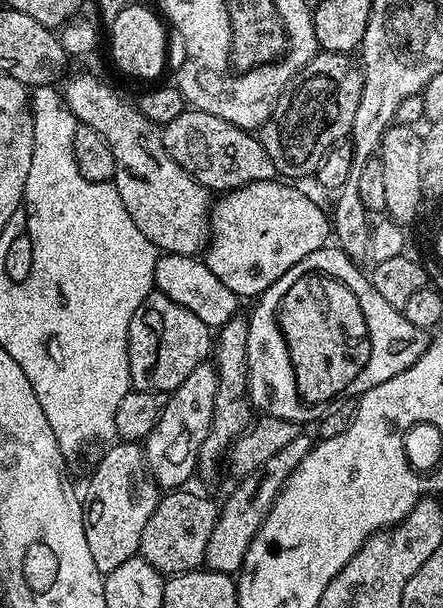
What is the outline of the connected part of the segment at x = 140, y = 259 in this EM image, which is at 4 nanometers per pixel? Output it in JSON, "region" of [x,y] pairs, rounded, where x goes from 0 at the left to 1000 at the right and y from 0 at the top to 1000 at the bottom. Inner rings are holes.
{"region":[[[120,141],[68,146],[65,169],[70,173],[70,192],[74,194],[74,273],[65,273],[65,293],[56,293],[56,313],[52,314],[50,340],[61,350],[59,387],[70,391],[70,439],[86,444],[99,441],[115,461],[133,459],[133,480],[142,487],[178,487],[178,500],[138,498],[138,563],[129,574],[129,589],[106,589],[95,594],[97,605],[56,604],[56,622],[74,635],[74,648],[84,648],[84,661],[93,661],[93,674],[102,674],[102,689],[108,691],[120,707],[120,720],[129,720],[129,734],[138,734],[138,747],[147,753],[163,753],[185,737],[203,734],[212,724],[233,724],[260,717],[260,689],[264,688],[264,668],[282,656],[282,648],[298,645],[296,617],[291,615],[291,576],[287,558],[291,556],[291,530],[300,516],[309,516],[309,503],[327,497],[327,490],[350,474],[348,447],[361,424],[361,413],[309,378],[309,365],[291,359],[291,345],[282,345],[282,332],[273,332],[273,319],[264,319],[257,301],[201,299],[201,293],[183,293],[183,280],[174,280],[174,266],[165,260],[165,220],[174,209],[169,189],[151,179],[151,171],[140,164],[135,150]]]}

